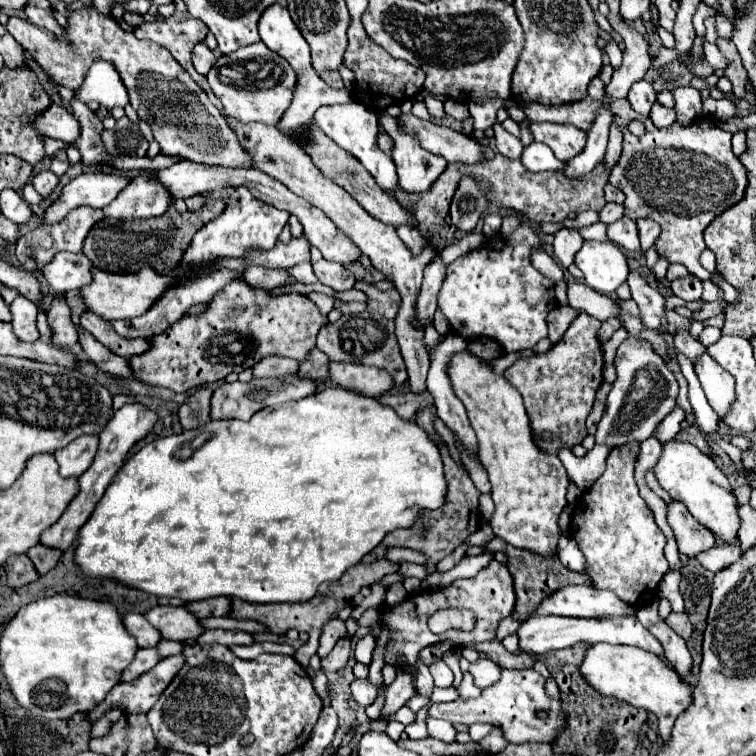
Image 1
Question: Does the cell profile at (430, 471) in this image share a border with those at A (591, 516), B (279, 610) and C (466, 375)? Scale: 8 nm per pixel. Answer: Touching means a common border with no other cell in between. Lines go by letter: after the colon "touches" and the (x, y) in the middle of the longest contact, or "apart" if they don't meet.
A: apart
B: touches (297, 602)
C: apart

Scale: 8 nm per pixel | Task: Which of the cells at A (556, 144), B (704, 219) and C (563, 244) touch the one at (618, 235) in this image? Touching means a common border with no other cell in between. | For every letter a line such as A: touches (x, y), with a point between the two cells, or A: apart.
A: apart
B: touches (630, 217)
C: apart

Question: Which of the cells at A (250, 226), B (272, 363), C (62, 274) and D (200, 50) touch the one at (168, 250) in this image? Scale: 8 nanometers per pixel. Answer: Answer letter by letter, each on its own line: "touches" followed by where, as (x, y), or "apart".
A: touches (202, 227)
B: apart
C: touches (88, 258)
D: apart

